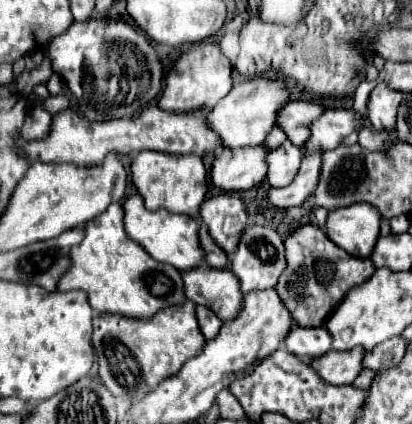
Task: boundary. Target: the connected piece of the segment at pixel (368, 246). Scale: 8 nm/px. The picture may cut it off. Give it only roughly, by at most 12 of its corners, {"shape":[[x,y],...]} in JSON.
{"shape":[[370,204],[330,212],[328,238],[370,258],[380,214]]}

